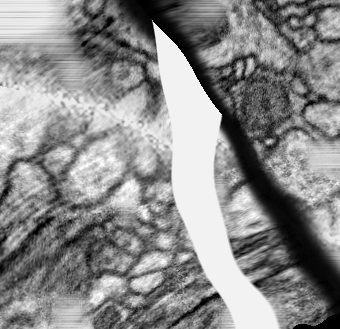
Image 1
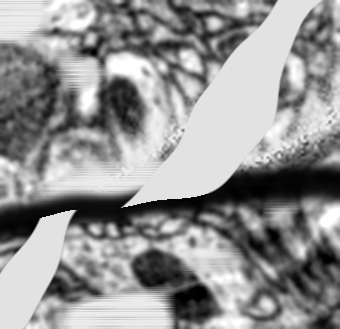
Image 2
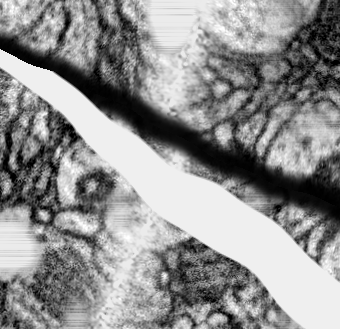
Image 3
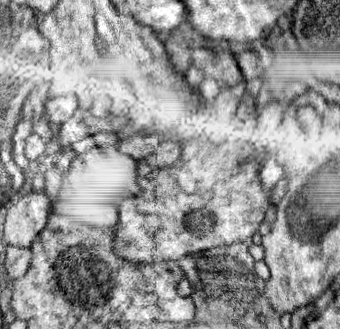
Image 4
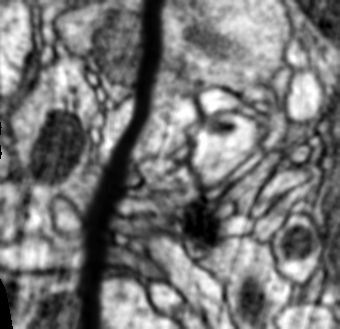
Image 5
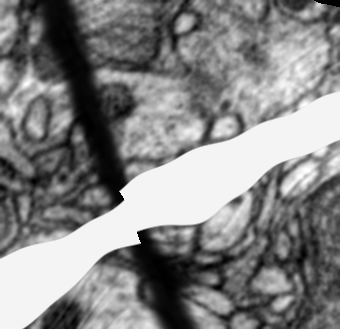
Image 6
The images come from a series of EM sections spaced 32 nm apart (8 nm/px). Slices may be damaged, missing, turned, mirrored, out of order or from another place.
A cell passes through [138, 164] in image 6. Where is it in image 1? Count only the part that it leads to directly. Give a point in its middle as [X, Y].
[156, 189]

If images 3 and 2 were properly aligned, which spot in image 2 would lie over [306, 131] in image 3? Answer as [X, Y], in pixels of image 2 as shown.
[227, 270]

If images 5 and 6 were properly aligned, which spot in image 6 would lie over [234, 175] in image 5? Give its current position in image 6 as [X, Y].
[229, 251]

